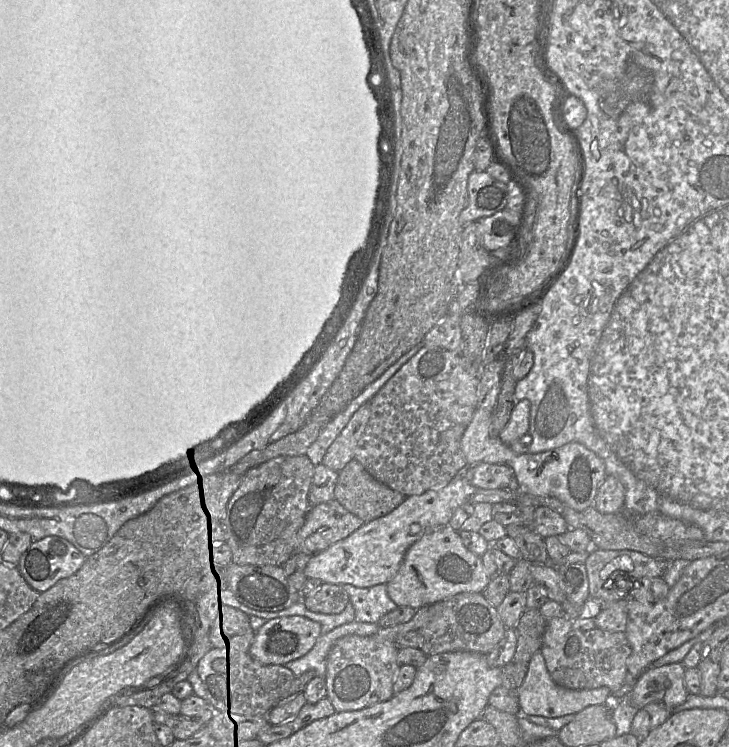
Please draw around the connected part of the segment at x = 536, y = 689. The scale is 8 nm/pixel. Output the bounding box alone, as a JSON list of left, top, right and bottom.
[518,652,612,718]

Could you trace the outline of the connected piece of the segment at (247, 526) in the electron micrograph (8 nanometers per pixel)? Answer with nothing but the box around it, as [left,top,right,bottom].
[224,453,315,565]

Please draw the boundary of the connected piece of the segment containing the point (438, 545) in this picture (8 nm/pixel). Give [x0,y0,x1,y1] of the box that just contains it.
[387,524,490,609]

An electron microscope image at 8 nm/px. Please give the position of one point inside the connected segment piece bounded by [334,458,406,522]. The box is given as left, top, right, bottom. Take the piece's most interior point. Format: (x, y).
(357, 490)

